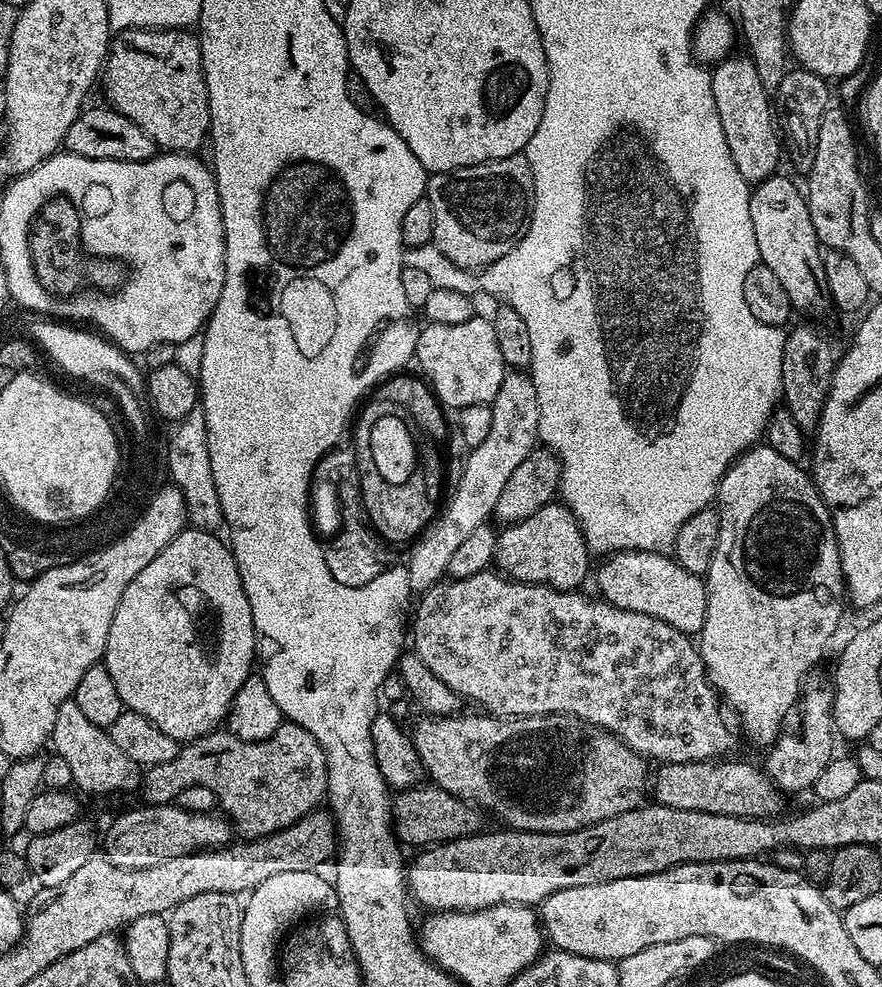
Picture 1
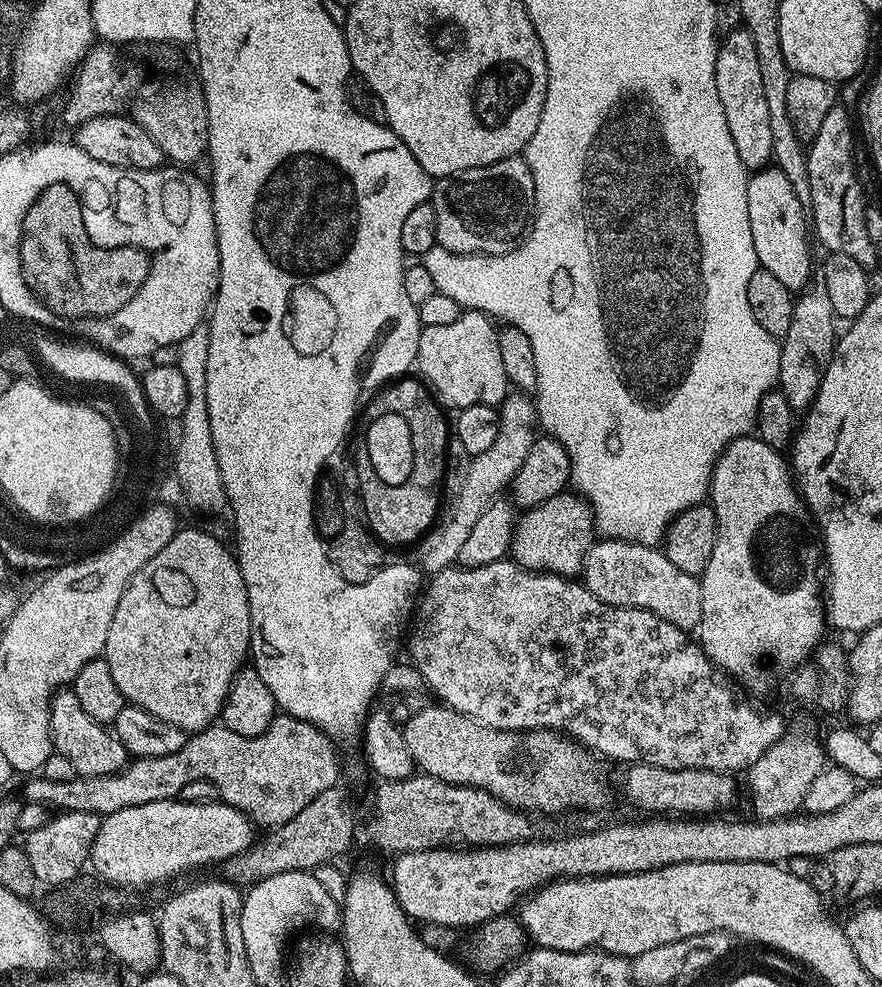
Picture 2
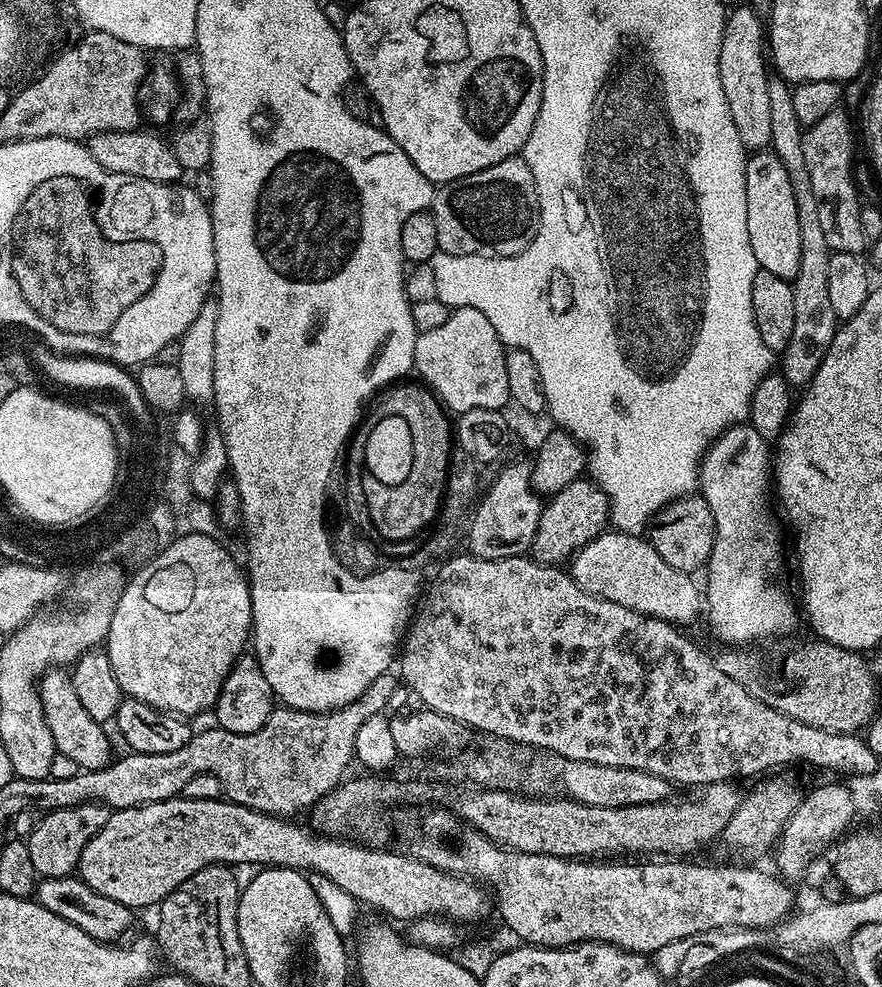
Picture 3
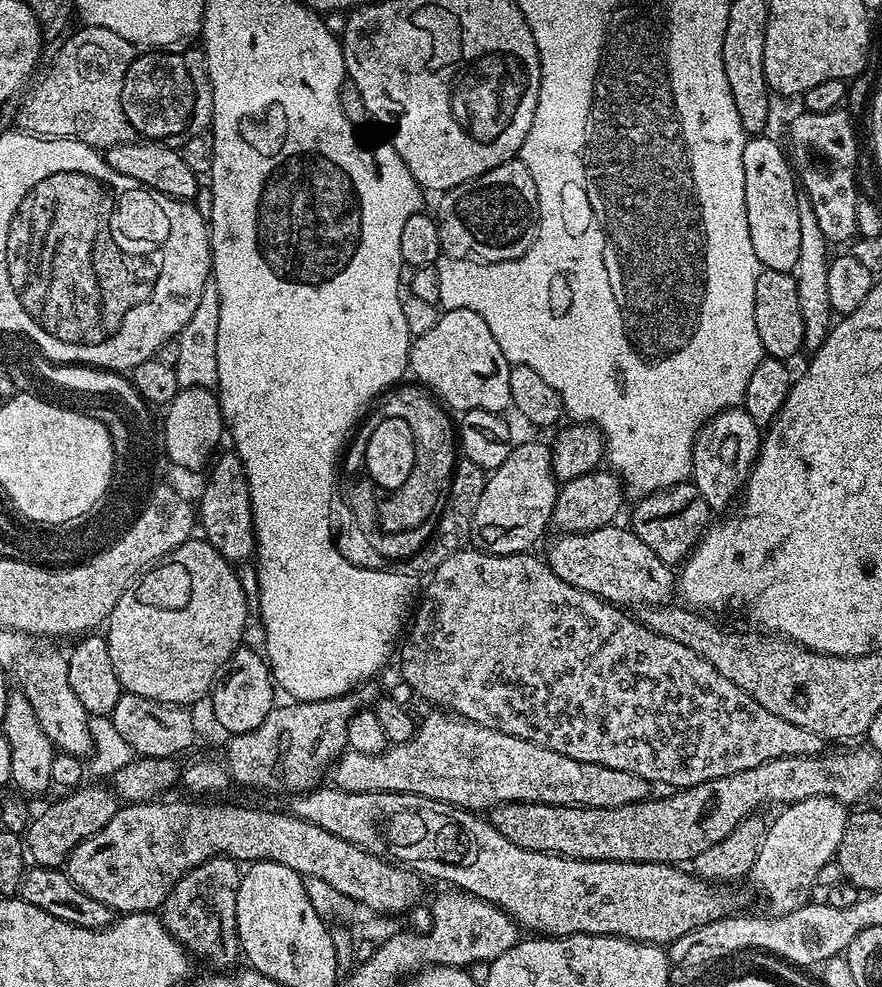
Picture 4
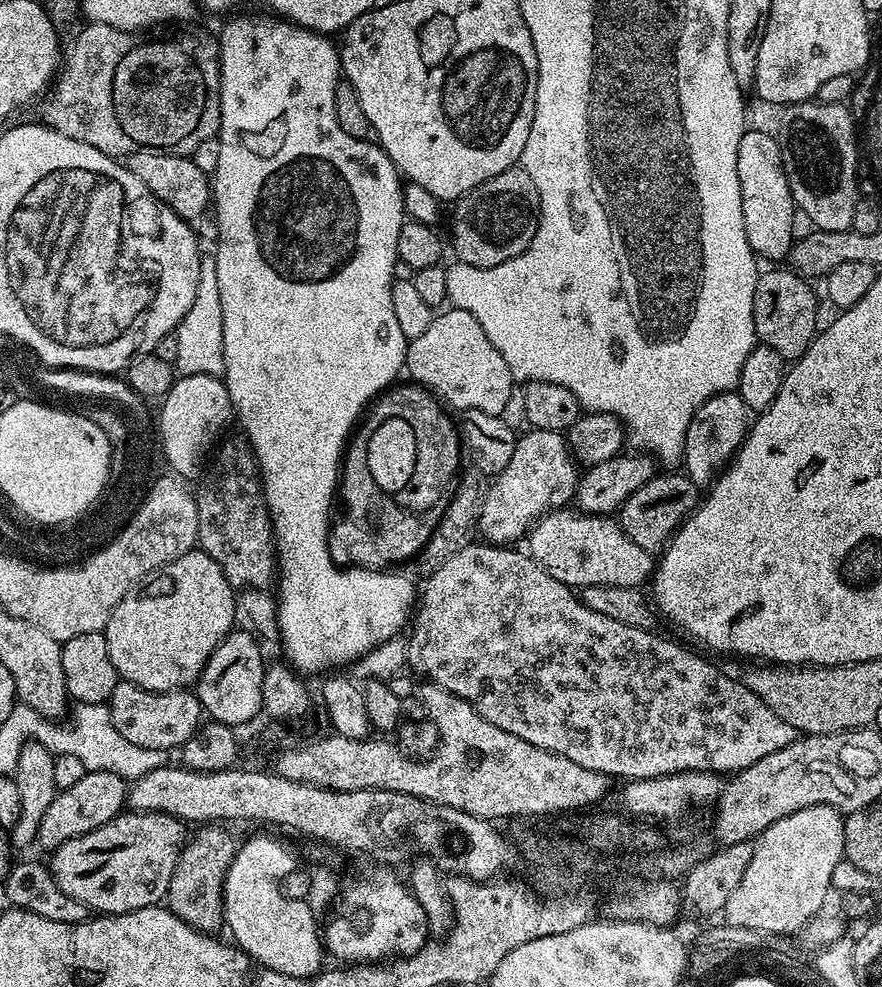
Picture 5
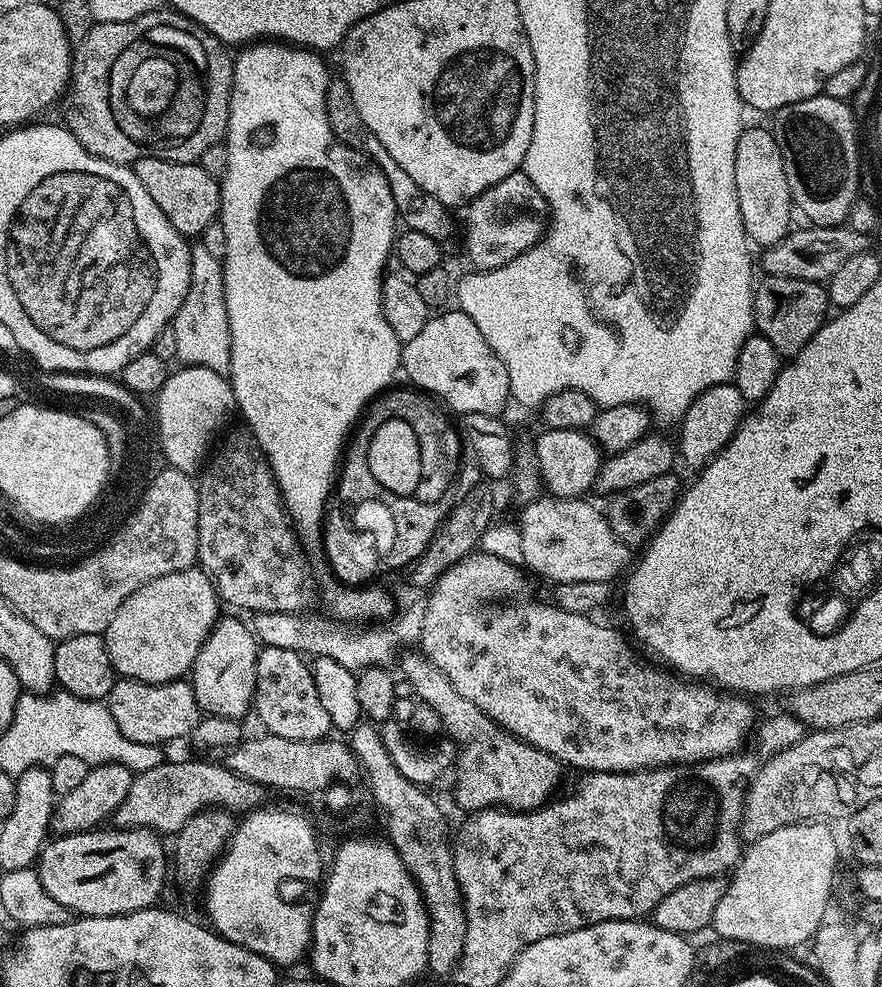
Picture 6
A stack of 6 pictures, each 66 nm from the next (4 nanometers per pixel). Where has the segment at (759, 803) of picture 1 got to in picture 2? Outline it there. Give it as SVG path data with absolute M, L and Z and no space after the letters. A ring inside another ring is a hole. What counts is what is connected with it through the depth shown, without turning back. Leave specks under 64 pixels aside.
M629 764L624 772L624 796L644 814L712 814L715 808L728 808L736 800L736 784L727 772L714 770L666 770L662 766Z

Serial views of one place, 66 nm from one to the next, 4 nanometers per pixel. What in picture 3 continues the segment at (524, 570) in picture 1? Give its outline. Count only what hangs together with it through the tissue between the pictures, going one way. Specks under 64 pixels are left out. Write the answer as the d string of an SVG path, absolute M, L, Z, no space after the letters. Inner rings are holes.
M591 478L575 480L570 482L570 486L566 486L566 490L555 492L541 507L538 530L530 549L531 555L541 564L563 565L571 561L579 548L602 535L609 524L608 499L596 485L596 481Z

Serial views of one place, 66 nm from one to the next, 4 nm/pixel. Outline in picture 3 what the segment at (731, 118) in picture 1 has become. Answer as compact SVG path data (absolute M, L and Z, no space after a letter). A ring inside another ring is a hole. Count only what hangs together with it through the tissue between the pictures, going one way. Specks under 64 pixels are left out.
M736 8L727 13L718 70L722 74L722 91L726 93L734 126L738 126L738 138L742 138L745 149L767 149L772 143L768 89L770 64L766 59L766 24L754 9Z

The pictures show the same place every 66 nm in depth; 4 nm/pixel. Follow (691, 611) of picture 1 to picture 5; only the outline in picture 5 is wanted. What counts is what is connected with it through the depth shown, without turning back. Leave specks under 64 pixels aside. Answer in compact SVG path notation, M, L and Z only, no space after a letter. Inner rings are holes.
M553 510L540 517L526 537L527 551L544 567L546 574L573 590L590 586L640 588L649 583L656 565L653 555L630 542L612 516L568 511L572 510Z

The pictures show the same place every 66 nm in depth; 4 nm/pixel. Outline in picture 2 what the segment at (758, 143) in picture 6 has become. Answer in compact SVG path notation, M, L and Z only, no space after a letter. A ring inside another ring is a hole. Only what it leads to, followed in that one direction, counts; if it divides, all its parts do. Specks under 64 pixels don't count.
M765 166L753 171L746 186L746 210L750 210L750 234L754 238L754 254L759 267L774 274L774 278L778 278L782 286L793 290L807 288L813 279L812 248L808 245L810 220L806 215L806 205L798 202L798 194L794 194L794 186L790 186L790 178L786 178L786 174L782 174L782 170L775 166Z

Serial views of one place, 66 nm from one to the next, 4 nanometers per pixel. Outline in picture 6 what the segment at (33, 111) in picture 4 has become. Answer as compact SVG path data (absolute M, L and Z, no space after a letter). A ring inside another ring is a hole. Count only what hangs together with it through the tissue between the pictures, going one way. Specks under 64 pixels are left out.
M139 18L130 22L95 23L86 34L86 38L75 45L70 87L62 100L65 120L63 123L69 132L76 135L77 142L90 154L106 162L125 166L135 165L137 158L142 154L142 145L126 135L114 118L108 101L108 79L112 73L108 64L114 66L114 62L118 62L118 54L122 54L126 46L139 41L136 32L140 32Z

